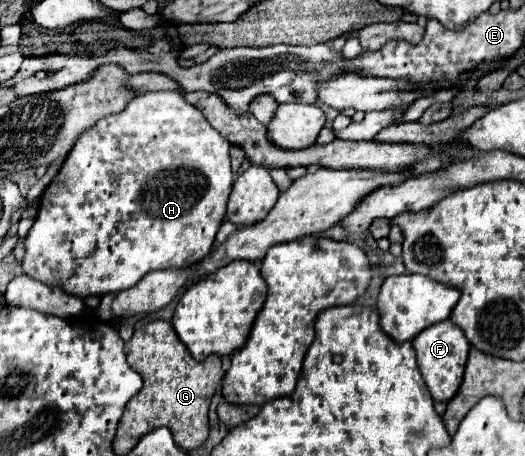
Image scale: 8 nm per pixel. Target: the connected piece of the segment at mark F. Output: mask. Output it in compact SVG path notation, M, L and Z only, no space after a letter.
M443 320L439 324L433 324L433 326L425 328L413 340L413 348L417 352L417 364L419 364L419 370L423 374L423 380L427 384L433 400L437 400L437 402L451 400L461 386L465 364L467 364L467 354L471 348L471 344L465 338L465 334L461 332L461 328L457 328L451 320Z

